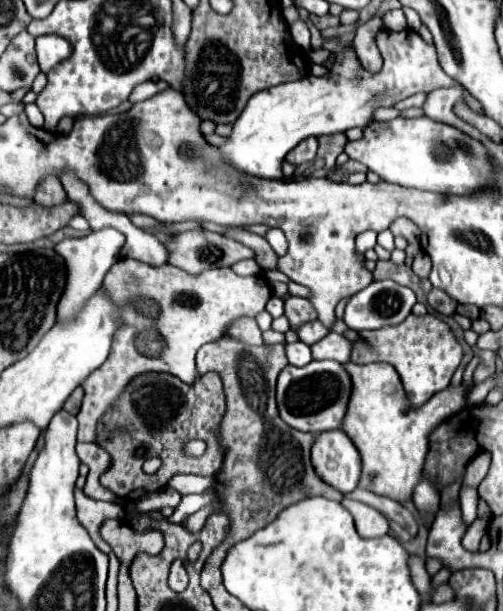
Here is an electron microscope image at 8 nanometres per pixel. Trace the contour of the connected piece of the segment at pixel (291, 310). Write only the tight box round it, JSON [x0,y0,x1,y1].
[284,297,317,341]

